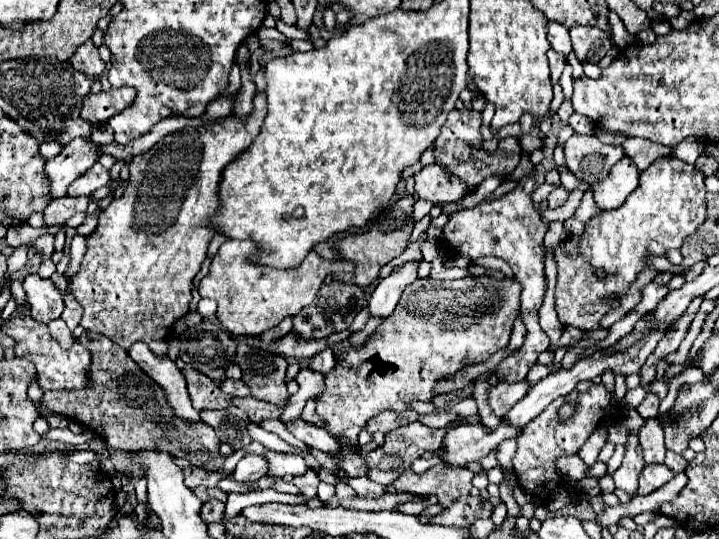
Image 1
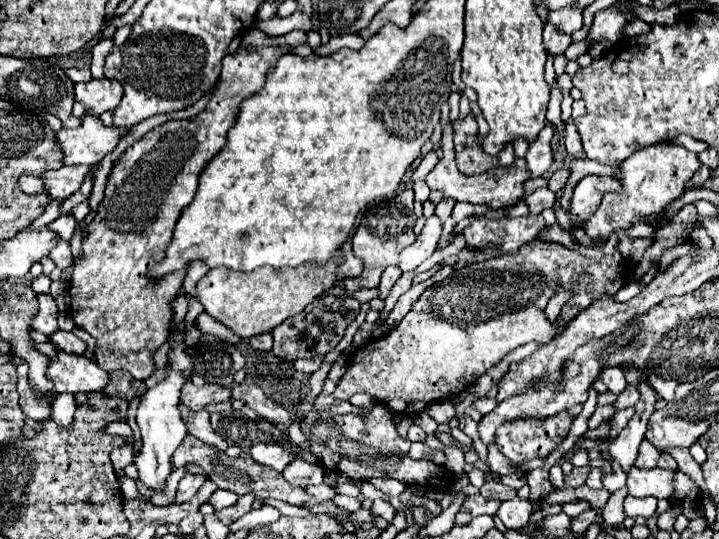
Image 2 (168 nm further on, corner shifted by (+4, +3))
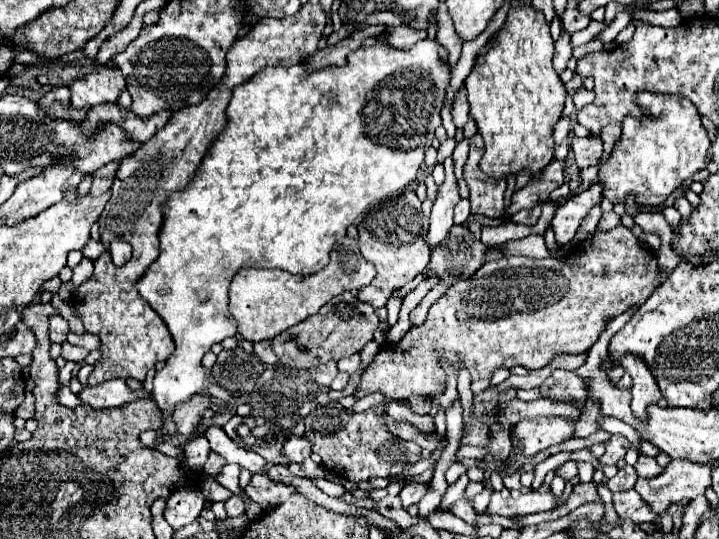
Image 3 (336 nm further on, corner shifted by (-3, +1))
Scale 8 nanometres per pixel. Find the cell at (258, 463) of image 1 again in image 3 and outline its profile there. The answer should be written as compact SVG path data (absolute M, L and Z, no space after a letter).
M292 436L284 446L284 456L290 462L302 462L312 454L312 442L304 436Z

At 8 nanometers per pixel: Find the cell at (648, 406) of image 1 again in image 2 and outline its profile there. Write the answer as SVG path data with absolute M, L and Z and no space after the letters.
M629 407L625 410L618 411L613 418L611 419L612 428L611 428L611 438L613 436L617 436L617 432L621 432L622 428L624 428L628 421L634 414L634 407Z

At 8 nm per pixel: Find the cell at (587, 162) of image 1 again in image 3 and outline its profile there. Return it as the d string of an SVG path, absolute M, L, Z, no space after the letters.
M572 138L572 150L576 156L578 168L596 166L604 154L604 142L600 138Z

